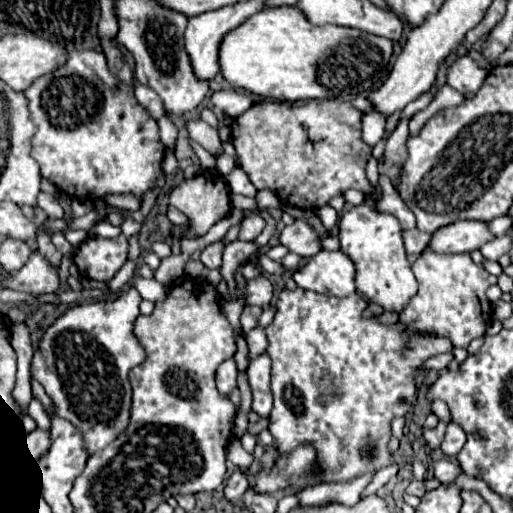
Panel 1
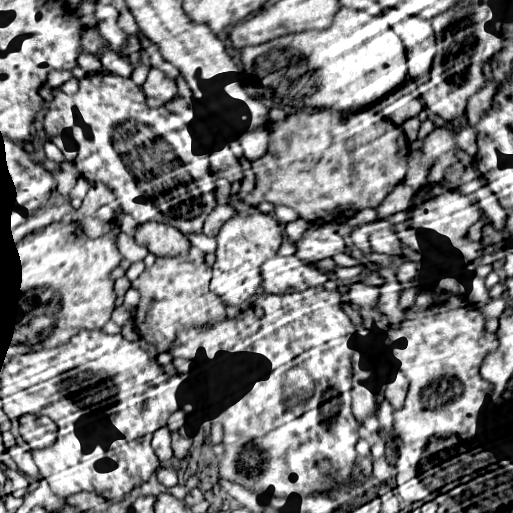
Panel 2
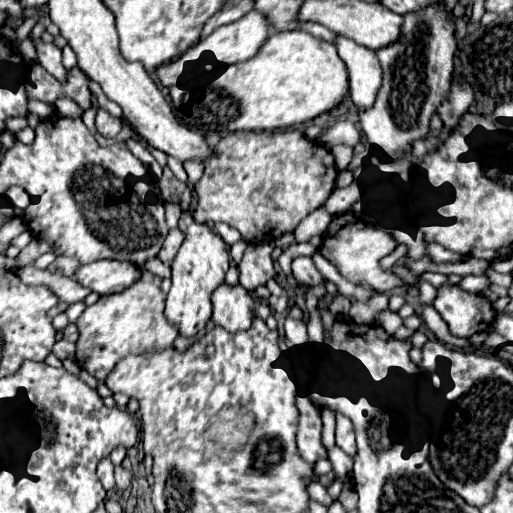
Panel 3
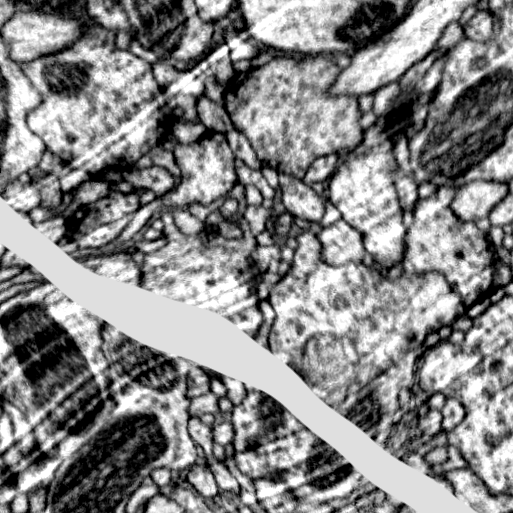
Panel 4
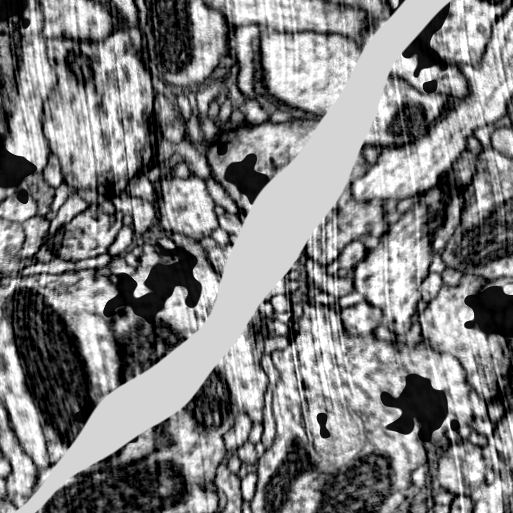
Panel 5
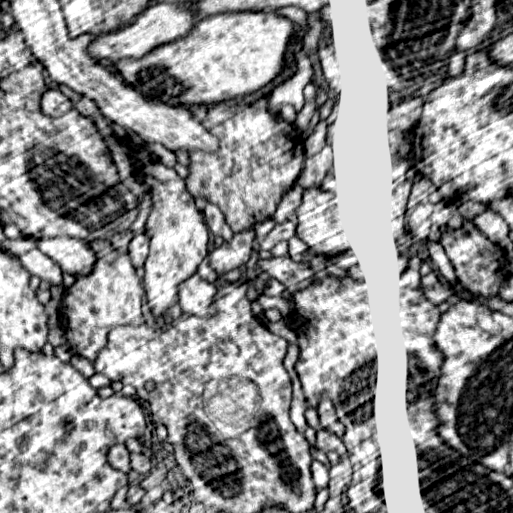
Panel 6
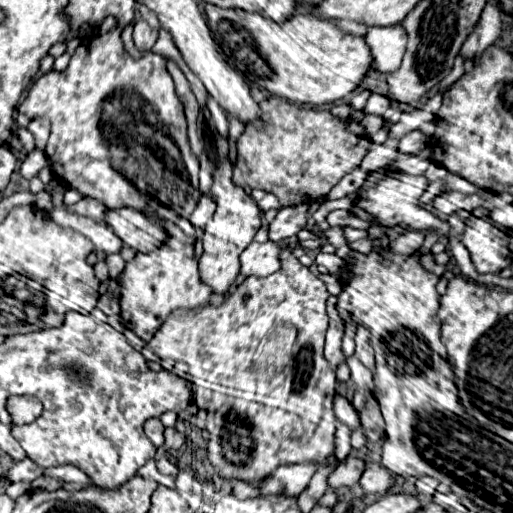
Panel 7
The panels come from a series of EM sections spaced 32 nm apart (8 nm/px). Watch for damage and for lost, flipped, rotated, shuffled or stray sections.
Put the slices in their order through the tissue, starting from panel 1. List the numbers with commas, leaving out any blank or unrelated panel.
1, 2, 3, 7, 4, 6, 5

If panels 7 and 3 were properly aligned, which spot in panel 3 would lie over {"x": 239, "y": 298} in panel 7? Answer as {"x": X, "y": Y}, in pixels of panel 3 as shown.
{"x": 203, "y": 348}

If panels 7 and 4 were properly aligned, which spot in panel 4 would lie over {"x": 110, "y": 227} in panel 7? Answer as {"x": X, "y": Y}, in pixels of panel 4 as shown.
{"x": 498, "y": 201}

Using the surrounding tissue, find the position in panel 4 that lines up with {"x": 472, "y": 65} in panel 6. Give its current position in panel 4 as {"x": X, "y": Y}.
{"x": 110, "y": 40}

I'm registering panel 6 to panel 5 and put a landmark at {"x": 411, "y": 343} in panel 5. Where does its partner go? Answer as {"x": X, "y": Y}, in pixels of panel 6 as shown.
{"x": 148, "y": 316}

